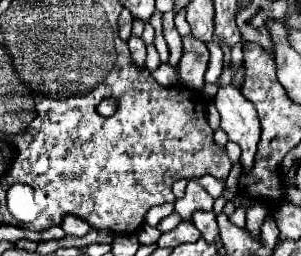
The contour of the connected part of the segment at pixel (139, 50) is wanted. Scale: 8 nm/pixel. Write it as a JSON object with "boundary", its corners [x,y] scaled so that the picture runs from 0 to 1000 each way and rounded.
{"boundary":[[[435,141],[422,180],[429,180],[429,203],[442,219],[442,250],[455,250],[455,266],[482,266],[482,172],[475,172],[475,156],[455,141]]]}

